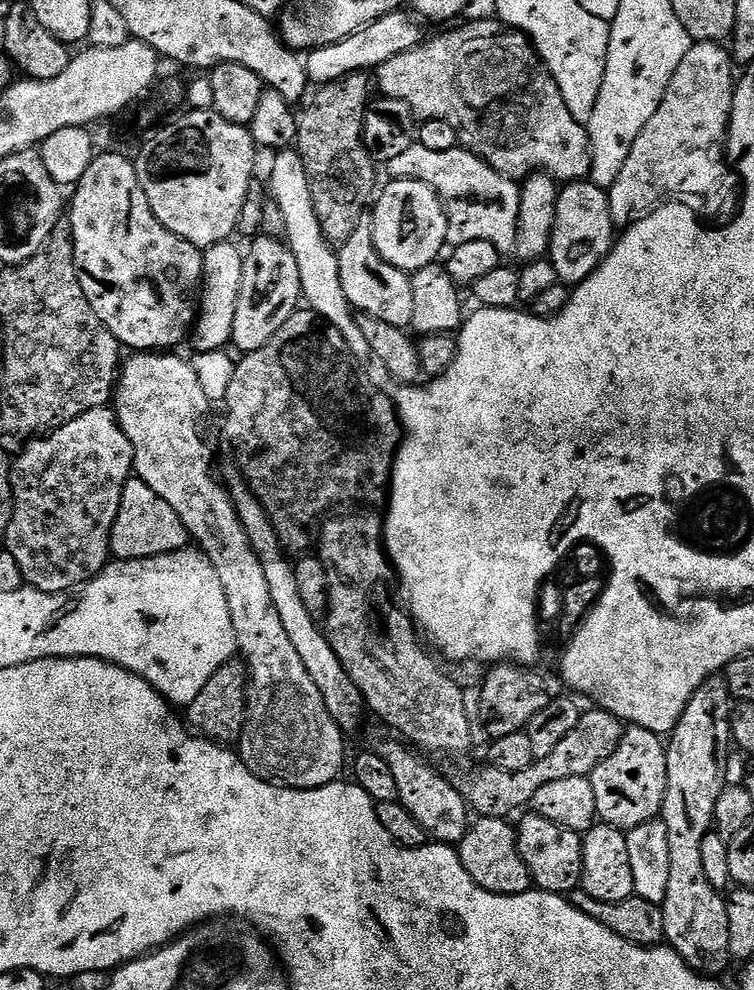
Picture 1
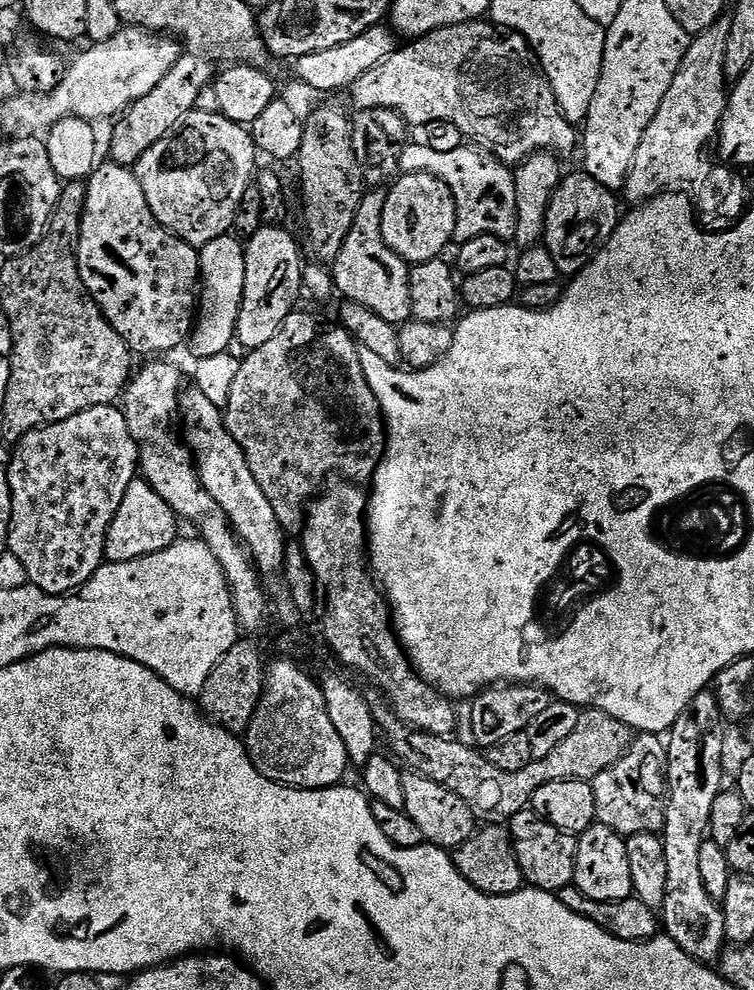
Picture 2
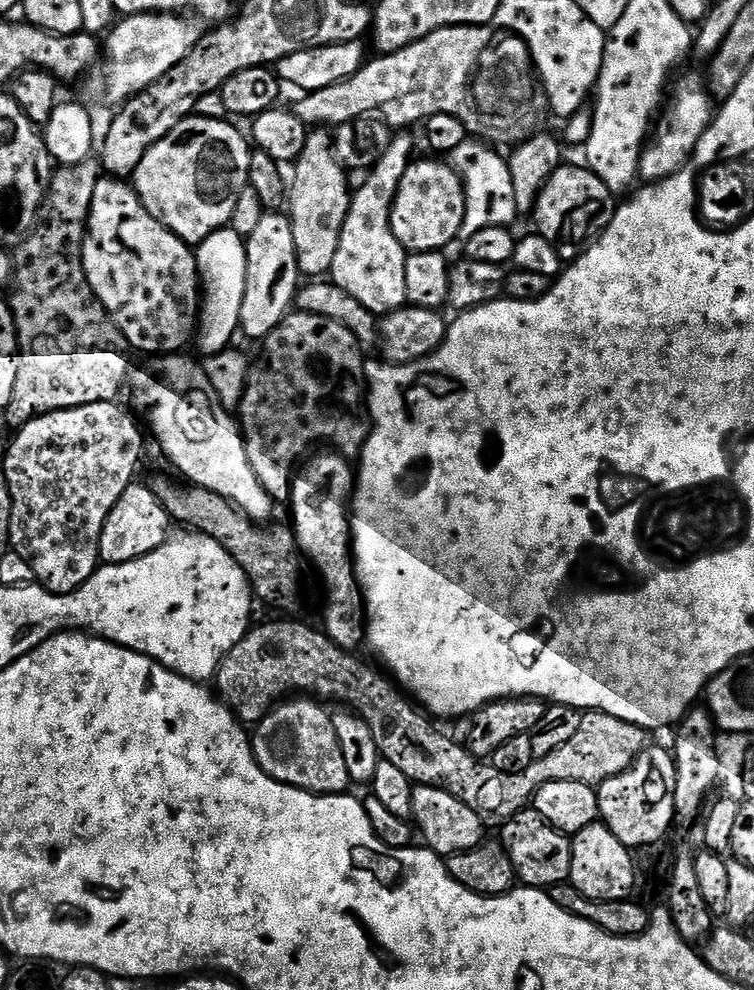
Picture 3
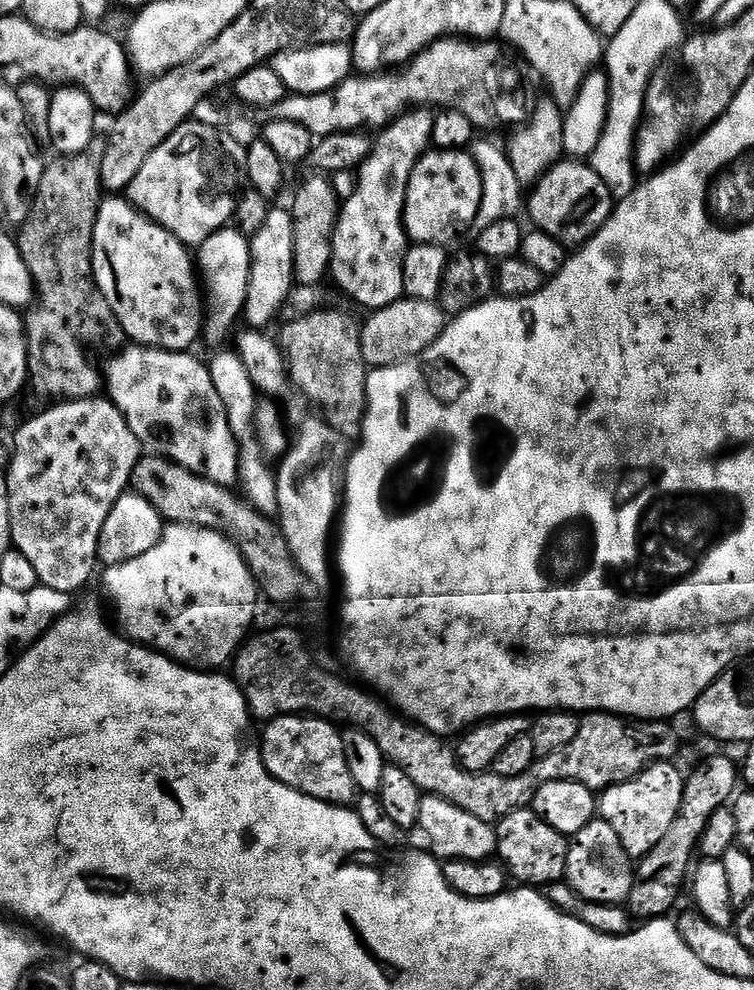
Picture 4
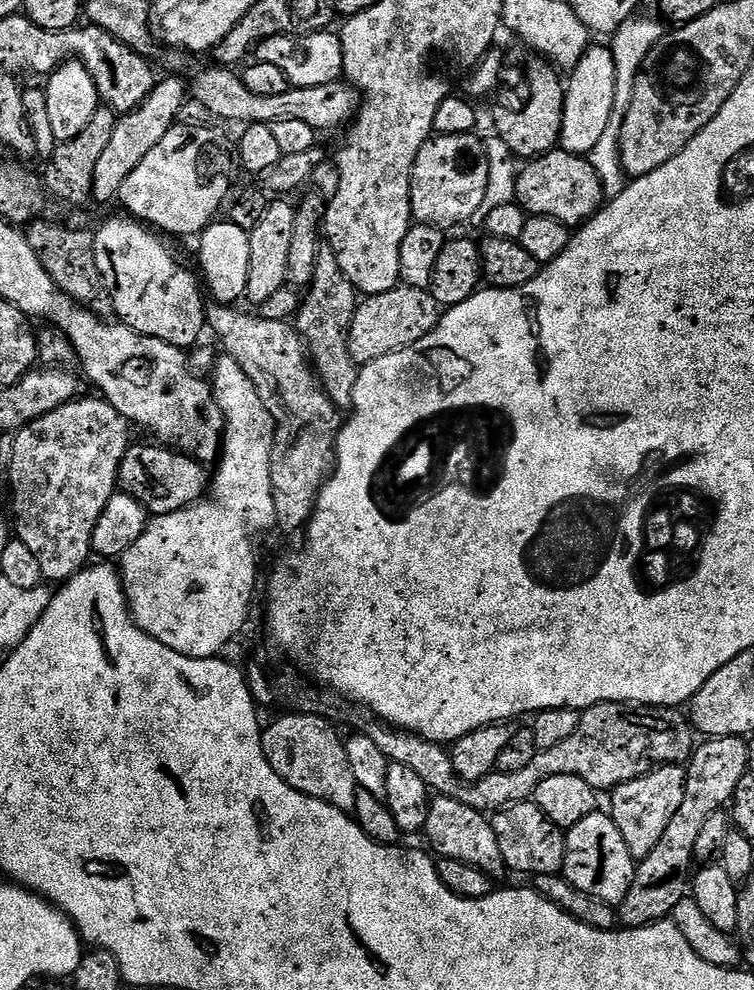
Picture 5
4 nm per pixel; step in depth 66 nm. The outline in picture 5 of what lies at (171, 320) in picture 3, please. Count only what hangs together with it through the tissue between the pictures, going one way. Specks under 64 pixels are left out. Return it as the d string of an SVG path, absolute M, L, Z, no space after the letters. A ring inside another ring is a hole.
M123 219L124 220L108 220L104 225L101 226L100 229L95 229L94 232L96 237L96 245L94 246L94 258L98 262L98 270L102 274L102 282L106 286L108 297L112 300L112 312L115 313L115 315L120 315L117 316L119 323L125 324L127 328L134 329L134 331L136 331L138 334L149 336L150 338L156 338L162 342L166 342L170 346L174 346L175 348L183 348L185 350L191 349L193 345L199 341L196 339L198 339L199 336L203 334L203 332L206 332L206 300L203 300L203 298L200 297L201 285L198 283L198 280L198 285L196 285L195 278L192 277L191 274L188 273L187 270L184 269L183 266L180 265L179 262L176 261L170 253L168 253L167 246L159 240L161 237L157 235L155 231L149 230L147 227L145 227L145 225L137 222L135 219Z

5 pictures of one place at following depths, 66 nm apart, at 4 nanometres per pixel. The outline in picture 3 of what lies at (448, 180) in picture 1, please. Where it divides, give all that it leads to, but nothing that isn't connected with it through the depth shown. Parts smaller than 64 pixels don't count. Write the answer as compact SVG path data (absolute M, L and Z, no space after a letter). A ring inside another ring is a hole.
M467 140L450 153L450 163L459 173L467 194L466 214L459 239L466 241L478 231L490 226L511 227L519 217L517 202L514 197L514 184L510 175L507 159L498 156L491 147L483 143Z

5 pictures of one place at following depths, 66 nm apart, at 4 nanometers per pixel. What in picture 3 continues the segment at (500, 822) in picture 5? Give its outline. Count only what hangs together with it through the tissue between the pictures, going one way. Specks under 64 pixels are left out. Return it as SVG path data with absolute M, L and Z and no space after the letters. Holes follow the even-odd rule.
M529 806L514 814L499 829L498 839L503 844L510 862L514 862L517 881L521 885L550 890L555 884L563 884L572 875L572 841L558 831L542 814Z

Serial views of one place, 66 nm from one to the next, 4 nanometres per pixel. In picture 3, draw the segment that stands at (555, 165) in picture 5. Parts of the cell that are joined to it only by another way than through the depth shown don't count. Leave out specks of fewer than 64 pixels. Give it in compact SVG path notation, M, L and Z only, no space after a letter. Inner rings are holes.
M587 166L554 170L544 189L536 197L535 231L560 252L561 261L571 262L585 251L586 245L595 240L610 226L618 207L617 197Z

